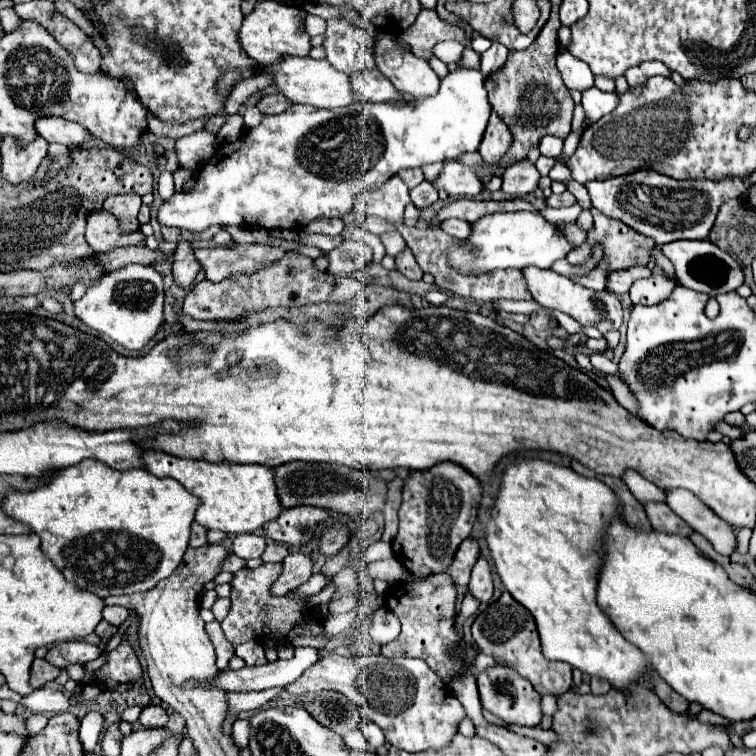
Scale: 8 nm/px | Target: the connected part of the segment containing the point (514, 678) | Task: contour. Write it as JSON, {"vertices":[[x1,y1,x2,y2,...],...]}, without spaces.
{"vertices":[[496,664,496,666,482,670,476,676,476,680,478,680,482,708,486,708,488,712,496,714,498,718,502,718,504,722,510,722,510,724,520,724,520,726,538,726,540,724,540,718,542,718,540,694,534,690,530,680,522,678,514,668]]}

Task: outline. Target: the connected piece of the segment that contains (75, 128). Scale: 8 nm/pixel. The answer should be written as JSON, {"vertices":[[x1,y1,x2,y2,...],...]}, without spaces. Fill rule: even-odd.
{"vertices":[[48,116,36,122,38,134,48,142,60,142,68,148,86,148,92,142,92,134,78,122]]}

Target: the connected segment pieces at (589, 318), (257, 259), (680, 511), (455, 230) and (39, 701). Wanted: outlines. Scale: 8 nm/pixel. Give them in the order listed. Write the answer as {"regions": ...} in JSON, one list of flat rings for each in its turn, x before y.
{"regions":[[[526,266,522,270,522,274,524,274,524,280,526,280,528,292,532,294,532,298,538,304,542,304,546,308,552,308,552,310,560,310,560,312,572,316,582,326,596,326,600,332,620,328,624,310,622,310,620,300,612,292,608,292,608,290,602,290,602,292,588,290,584,286,574,284,570,278,556,274,554,270,542,270,542,268,536,268,536,266]],[[236,244,236,248,228,250,220,248,196,248,194,256,200,262,204,274,212,282,220,282,232,274,254,272,264,264,282,258,280,248,264,246,264,244]],[[672,488,672,490,666,490,666,500,668,500,668,506,672,508,672,512,678,514,692,530,696,530,704,538,708,538,716,552,730,556,736,550,734,528,728,522,720,520,692,492]],[[456,218,444,220,444,222,440,224,440,228,442,228,444,232,448,232,448,234,452,234,452,236,460,238,460,240,470,238,470,234,472,234,472,224,464,222,464,220,456,220]],[[52,688,36,690,30,696,24,696,22,702,32,712,54,712,54,714,60,714,60,712,66,712,70,708,70,700,60,690,52,690]]]}

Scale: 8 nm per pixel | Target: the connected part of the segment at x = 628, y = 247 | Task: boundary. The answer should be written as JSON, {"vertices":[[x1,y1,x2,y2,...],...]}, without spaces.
{"vertices":[[592,208,592,216,594,216,594,228,588,232,586,241,576,249,569,252,566,257,572,265,582,265,592,257,592,248,601,246,604,250,602,260,608,264,610,272,618,272,618,270,626,270,628,264,632,264,632,260,642,260,644,264,648,262,648,250,654,246,652,240,648,240,646,236,640,236,638,232,632,232,632,228,628,228,626,224,612,220,608,216,604,216,602,212,596,212,596,208]]}

